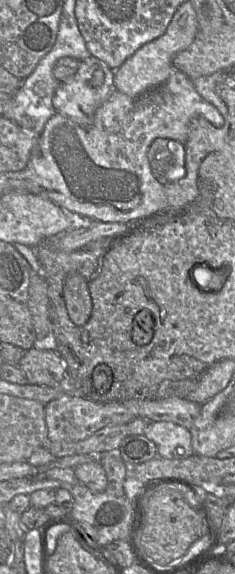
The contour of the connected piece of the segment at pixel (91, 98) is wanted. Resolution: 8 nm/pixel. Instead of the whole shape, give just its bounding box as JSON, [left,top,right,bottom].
[53,56,116,127]

